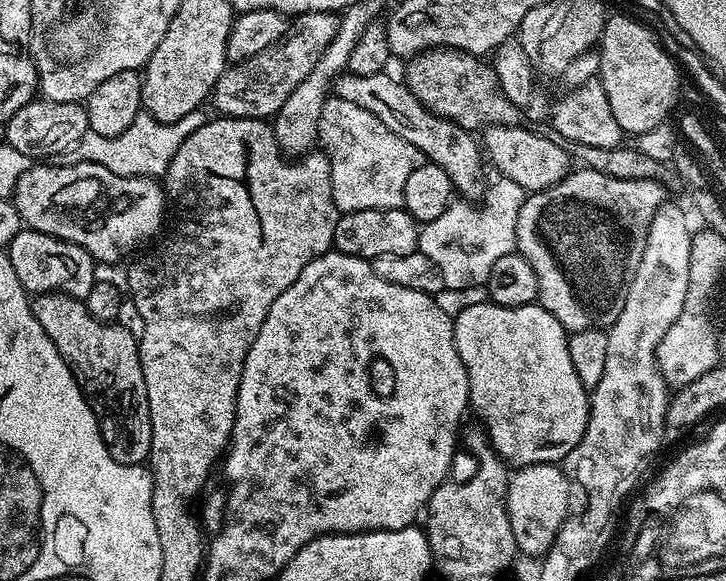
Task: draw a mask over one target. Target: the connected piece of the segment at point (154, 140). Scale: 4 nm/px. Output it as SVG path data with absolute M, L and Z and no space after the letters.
M197 110L186 114L186 118L178 118L178 122L169 124L158 122L153 116L141 114L134 118L129 128L122 130L122 134L117 136L107 136L89 130L86 134L82 134L82 138L75 146L75 159L81 164L106 166L106 170L119 176L163 177L168 171L170 162L178 154L178 148L205 124L206 116L202 113L203 111Z

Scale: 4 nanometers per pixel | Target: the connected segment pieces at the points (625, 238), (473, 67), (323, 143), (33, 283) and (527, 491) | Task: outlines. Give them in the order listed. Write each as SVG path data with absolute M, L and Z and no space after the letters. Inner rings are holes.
M579 168L569 171L564 179L552 185L551 188L544 188L540 192L528 194L525 204L518 214L517 234L515 251L534 266L534 274L538 274L538 303L541 308L545 308L564 327L565 332L571 334L578 330L590 330L591 328L603 328L605 330L612 327L613 322L622 314L624 305L624 293L628 291L628 283L632 281L632 275L636 273L636 264L642 258L644 249L644 239L650 230L650 222L654 222L654 214L666 203L664 196L665 185L661 181L654 180L623 180L607 176L604 173L596 172L590 168Z
M453 48L432 49L407 61L404 81L414 96L432 113L454 121L468 131L480 130L486 125L519 127L523 123L523 109L506 98L495 69L486 63L477 56Z
M330 98L322 106L318 144L330 162L332 193L341 214L403 208L406 178L410 178L412 171L426 160L417 148L406 142L406 138L394 134L386 122L378 122L370 110L335 98Z
M21 230L6 245L8 261L18 274L25 292L29 294L63 294L83 298L90 294L93 284L98 279L97 261L85 248L61 238L51 232Z
M531 464L517 468L509 475L504 505L510 518L516 551L520 556L540 558L551 550L558 530L569 519L568 499L572 496L571 491L573 489L568 477L564 475L563 467L555 464Z

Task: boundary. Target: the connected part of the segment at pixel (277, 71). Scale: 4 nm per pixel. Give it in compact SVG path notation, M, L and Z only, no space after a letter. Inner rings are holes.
M301 12L291 21L288 34L279 46L266 46L254 58L233 63L225 67L212 88L210 104L217 108L221 117L237 116L238 118L275 117L276 112L294 94L294 86L314 70L314 64L334 42L334 34L340 29L340 16L334 12Z

